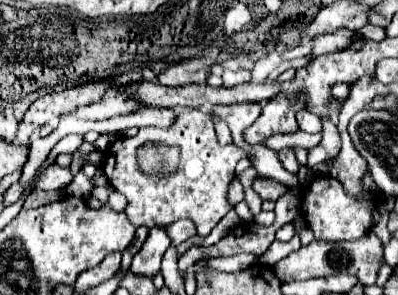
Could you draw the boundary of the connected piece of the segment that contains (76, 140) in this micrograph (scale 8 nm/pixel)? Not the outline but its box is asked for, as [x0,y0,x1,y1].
[43,134,83,166]

